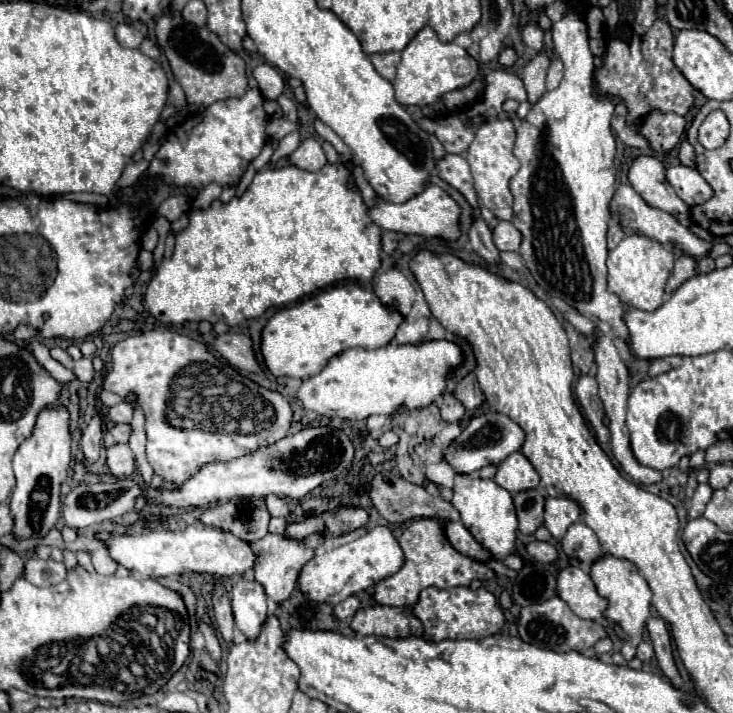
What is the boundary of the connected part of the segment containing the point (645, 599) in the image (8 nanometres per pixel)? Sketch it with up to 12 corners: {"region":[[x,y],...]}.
{"region":[[598,559],[590,577],[608,601],[604,617],[628,635],[636,655],[652,591],[630,561]]}

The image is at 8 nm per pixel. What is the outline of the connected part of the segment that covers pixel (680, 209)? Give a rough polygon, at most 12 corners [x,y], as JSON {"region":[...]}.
{"region":[[640,155],[628,181],[648,205],[688,227],[688,205],[666,183],[664,163]]}

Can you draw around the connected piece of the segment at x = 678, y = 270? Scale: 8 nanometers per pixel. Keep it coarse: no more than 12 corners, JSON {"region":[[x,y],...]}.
{"region":[[690,255],[676,259],[666,283],[666,293],[676,291],[686,279],[698,275],[698,263]]}

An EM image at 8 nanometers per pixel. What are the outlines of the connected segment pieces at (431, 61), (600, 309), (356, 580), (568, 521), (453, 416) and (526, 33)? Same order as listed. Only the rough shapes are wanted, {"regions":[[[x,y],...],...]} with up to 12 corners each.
{"regions":[[[424,27],[392,81],[400,105],[466,87],[478,63]],[[576,2],[564,77],[516,129],[520,253],[552,297],[610,323],[614,105]],[[388,527],[327,537],[298,587],[314,603],[394,575],[402,549]],[[568,497],[546,499],[544,525],[558,541],[580,519]],[[444,393],[440,413],[446,423],[462,421],[466,409],[452,393]],[[536,23],[522,29],[522,41],[542,51],[542,29]]]}

